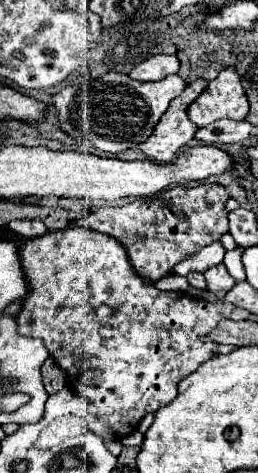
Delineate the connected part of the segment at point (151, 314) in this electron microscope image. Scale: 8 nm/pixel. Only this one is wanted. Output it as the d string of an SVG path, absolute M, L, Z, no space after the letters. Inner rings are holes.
M67 227L63 231L49 231L43 237L35 237L35 239L29 239L25 243L25 247L21 249L21 265L23 265L23 271L27 275L29 295L25 297L23 309L17 315L17 331L21 335L27 335L27 337L43 339L43 343L47 345L47 351L51 353L51 357L57 361L57 365L61 369L67 371L69 387L91 403L89 411L91 411L91 415L95 415L99 419L99 425L93 427L93 433L99 435L99 437L123 439L129 433L133 433L137 429L139 421L147 413L155 413L157 409L161 409L163 405L167 405L167 403L171 403L175 399L175 385L183 377L187 377L201 363L209 361L215 355L217 343L207 343L205 335L211 329L215 329L219 321L225 319L225 311L227 311L225 305L221 305L221 303L207 303L203 299L193 299L193 297L189 297L187 293L181 293L181 291L159 291L151 283L143 283L143 279L135 273L133 265L129 263L129 257L127 257L127 251L123 249L123 245L119 241L115 241L113 237L109 237L109 235L91 231L87 227Z

